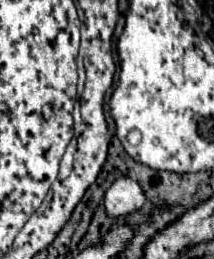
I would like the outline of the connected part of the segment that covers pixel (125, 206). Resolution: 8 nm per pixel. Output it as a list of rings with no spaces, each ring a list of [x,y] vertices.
[[[120,177],[112,183],[112,187],[104,195],[104,207],[106,215],[110,217],[126,217],[130,213],[136,213],[144,205],[144,191],[142,187],[130,179],[130,177]]]

